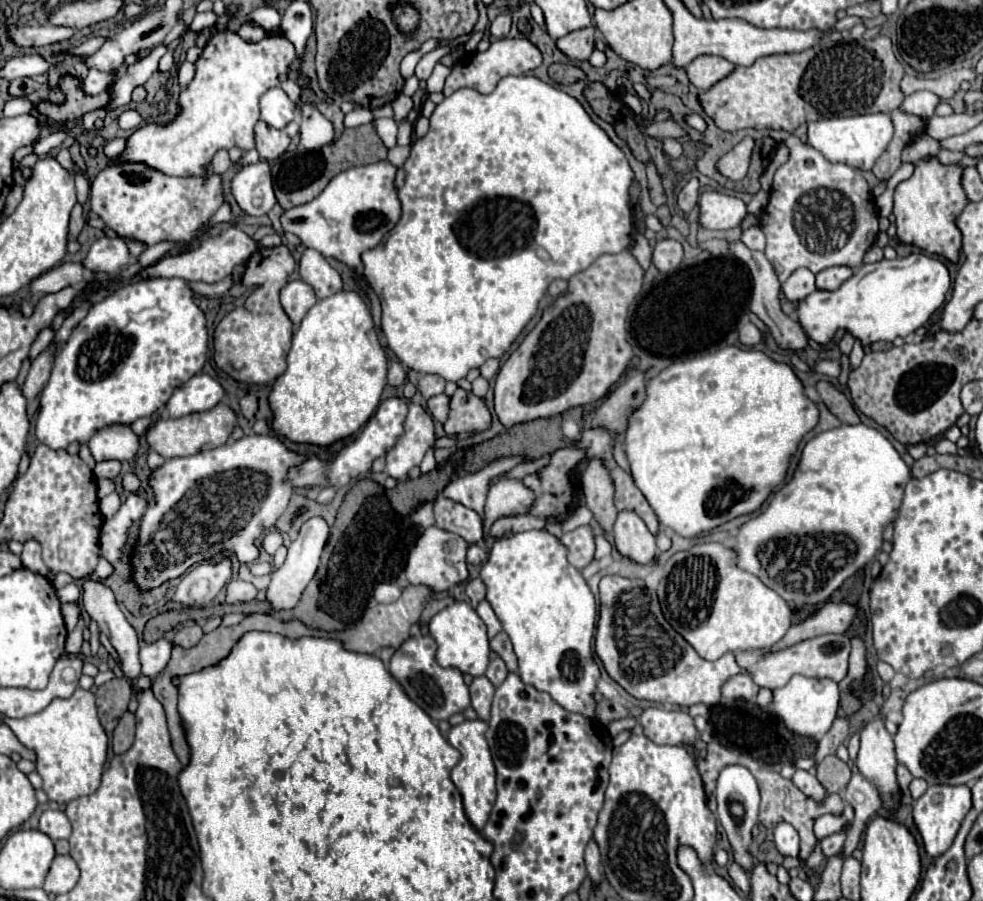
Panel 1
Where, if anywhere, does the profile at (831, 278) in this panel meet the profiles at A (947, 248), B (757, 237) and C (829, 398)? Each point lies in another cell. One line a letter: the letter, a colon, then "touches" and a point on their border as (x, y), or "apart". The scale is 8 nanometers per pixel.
A: apart
B: apart
C: apart

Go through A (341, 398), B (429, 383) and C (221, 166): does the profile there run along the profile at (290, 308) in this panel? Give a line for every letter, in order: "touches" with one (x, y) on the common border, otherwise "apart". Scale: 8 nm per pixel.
A: touches (305, 314)
B: apart
C: apart

